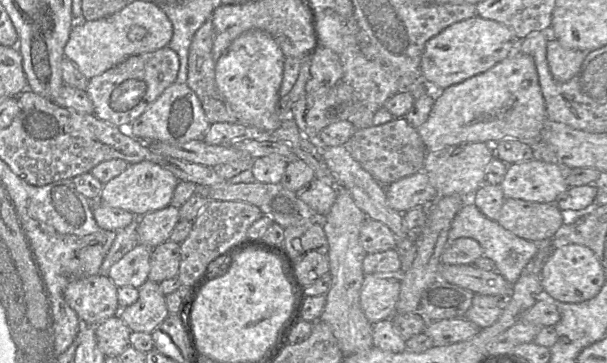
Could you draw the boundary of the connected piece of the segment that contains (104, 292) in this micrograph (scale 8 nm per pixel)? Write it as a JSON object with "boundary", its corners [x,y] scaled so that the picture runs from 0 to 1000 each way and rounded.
{"boundary":[[[158,755],[117,777],[107,824],[137,893],[158,898],[194,868],[194,791],[175,755]]]}

